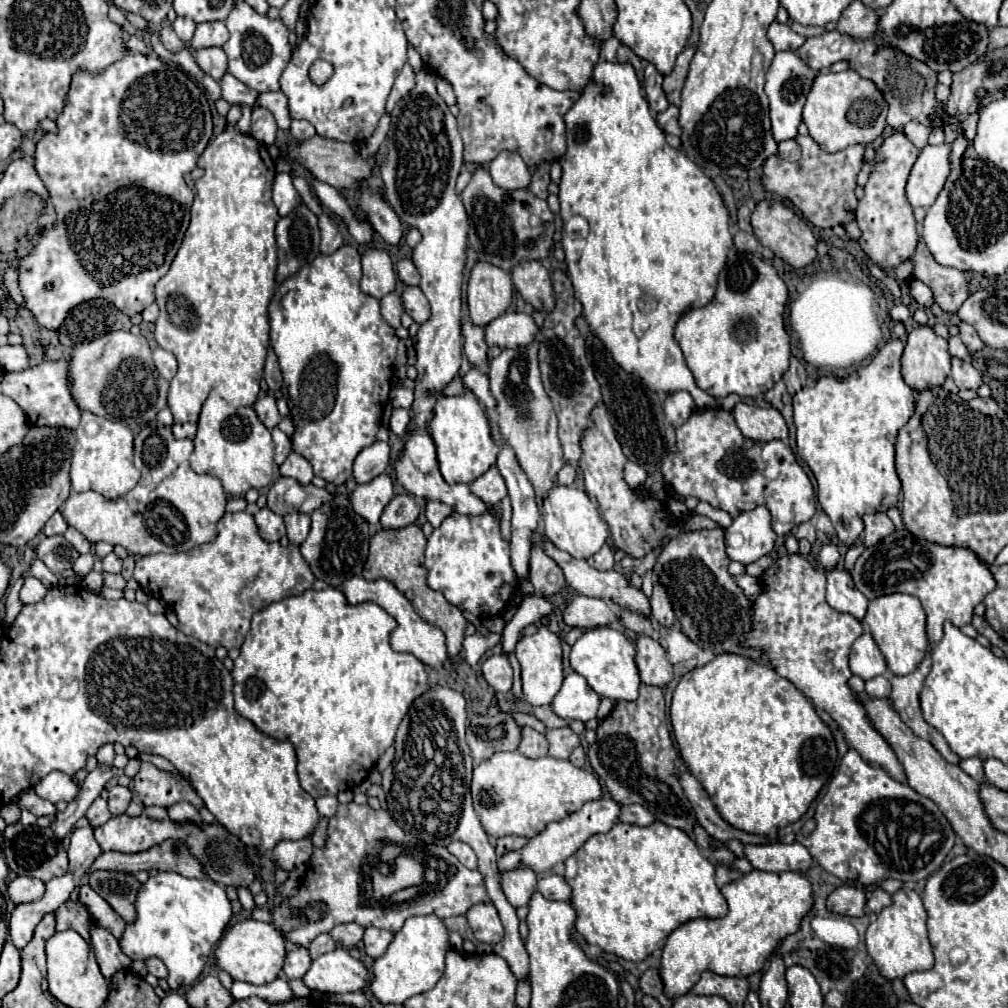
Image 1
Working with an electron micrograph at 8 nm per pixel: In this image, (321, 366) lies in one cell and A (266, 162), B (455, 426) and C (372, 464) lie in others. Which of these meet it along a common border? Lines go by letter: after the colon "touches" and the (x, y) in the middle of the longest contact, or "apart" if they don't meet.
A: touches (268, 316)
B: apart
C: touches (357, 455)

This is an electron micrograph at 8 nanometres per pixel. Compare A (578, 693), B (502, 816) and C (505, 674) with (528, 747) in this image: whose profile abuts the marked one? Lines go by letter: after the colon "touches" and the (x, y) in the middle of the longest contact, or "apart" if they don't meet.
A: apart
B: touches (530, 756)
C: apart

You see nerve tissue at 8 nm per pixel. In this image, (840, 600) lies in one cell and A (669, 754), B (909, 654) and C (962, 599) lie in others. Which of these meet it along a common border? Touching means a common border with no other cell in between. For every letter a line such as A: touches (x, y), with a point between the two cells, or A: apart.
A: apart
B: touches (866, 609)
C: touches (857, 588)

